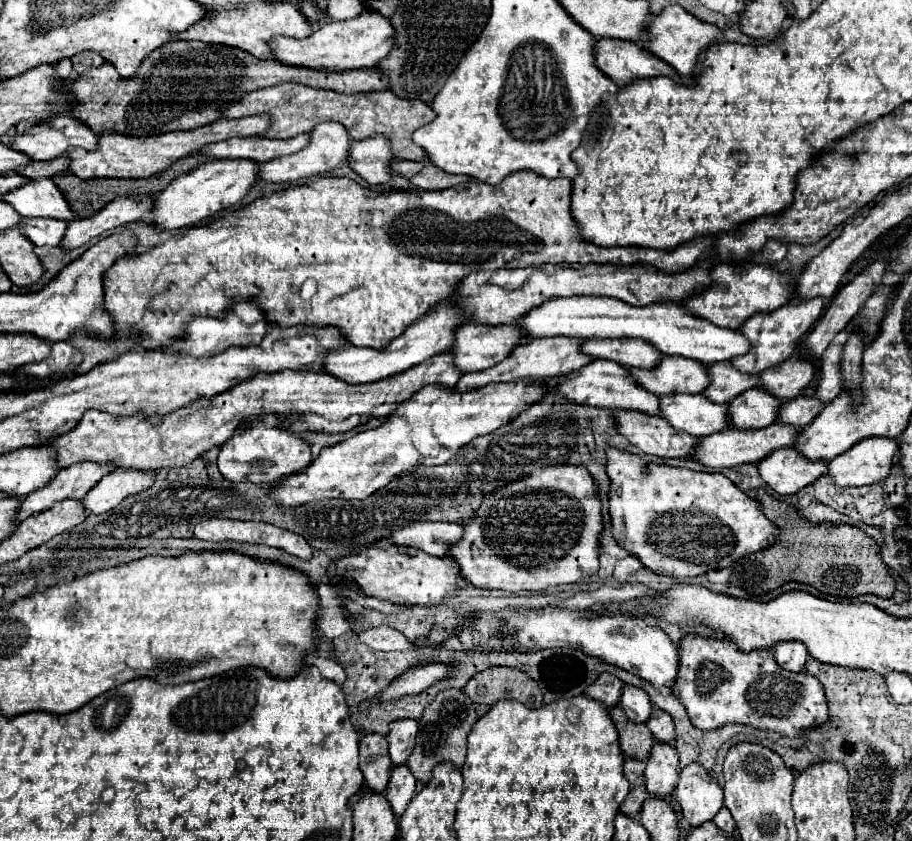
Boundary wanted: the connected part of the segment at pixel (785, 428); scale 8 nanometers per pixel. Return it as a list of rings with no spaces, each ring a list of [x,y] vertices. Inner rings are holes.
[[[772,423],[764,429],[754,431],[736,431],[736,429],[724,429],[712,435],[698,437],[698,445],[692,451],[692,461],[698,461],[706,467],[734,467],[742,463],[756,463],[758,459],[764,459],[768,453],[780,447],[794,445],[794,437],[798,435],[798,429],[790,429],[790,425]]]

